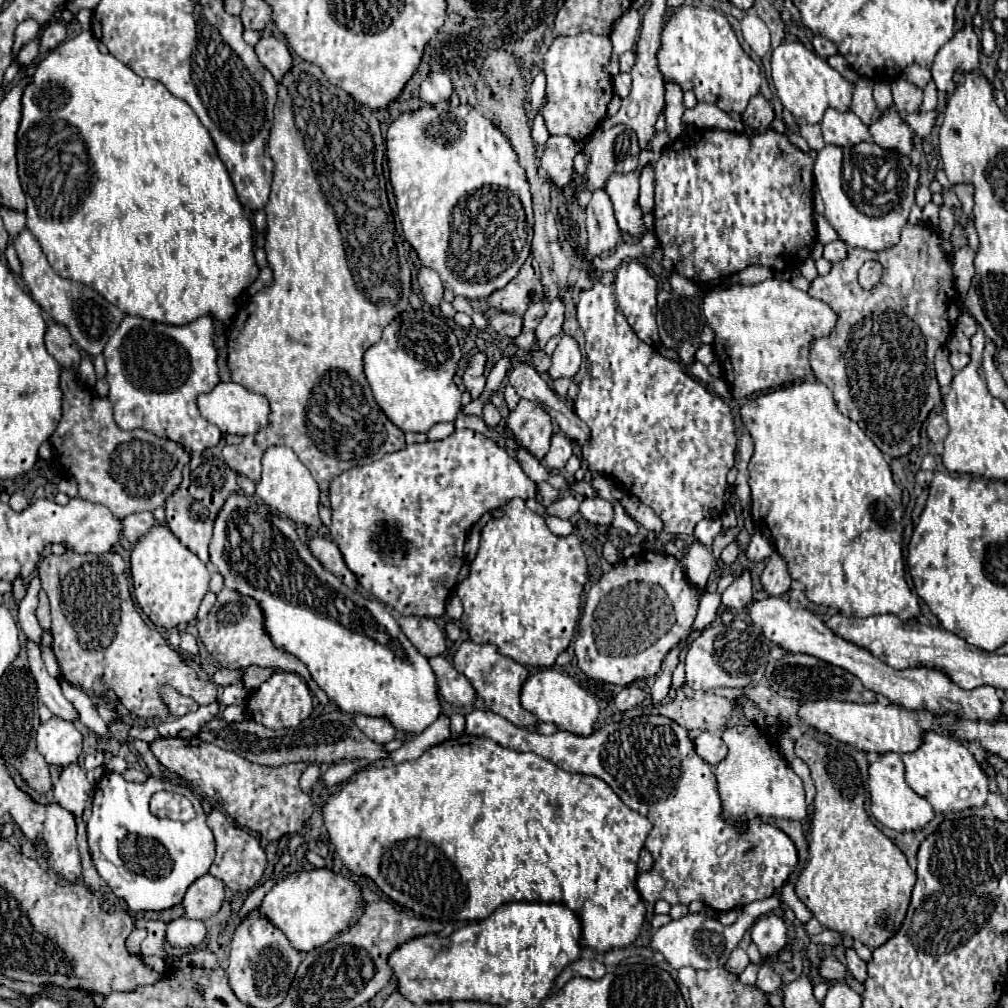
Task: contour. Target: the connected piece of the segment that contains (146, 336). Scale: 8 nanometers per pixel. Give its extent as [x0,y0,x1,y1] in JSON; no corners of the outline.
[103,315,221,453]

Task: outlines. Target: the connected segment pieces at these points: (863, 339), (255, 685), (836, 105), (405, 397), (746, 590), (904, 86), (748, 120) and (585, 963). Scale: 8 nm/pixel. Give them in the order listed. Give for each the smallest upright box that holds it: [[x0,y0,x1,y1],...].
[[809,223,959,457],[243,667,275,693],[771,41,853,123],[365,307,461,433],[721,571,751,611],[891,77,923,115],[743,95,773,133],[557,959,607,987]]

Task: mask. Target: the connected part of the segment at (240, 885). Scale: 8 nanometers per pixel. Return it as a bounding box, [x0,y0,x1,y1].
[207,809,267,891]

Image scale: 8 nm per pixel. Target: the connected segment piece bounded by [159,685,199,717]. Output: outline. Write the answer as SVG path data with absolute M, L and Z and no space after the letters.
M165 685L163 689L159 689L159 695L161 695L163 703L167 705L169 715L173 715L173 717L183 717L185 713L197 711L197 707L199 707L191 697L185 697L185 695L177 693L177 691L171 689L169 685Z

